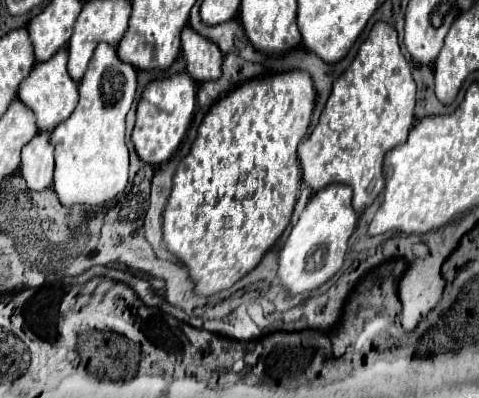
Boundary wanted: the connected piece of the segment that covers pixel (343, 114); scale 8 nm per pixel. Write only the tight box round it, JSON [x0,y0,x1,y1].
[299,21,415,213]

